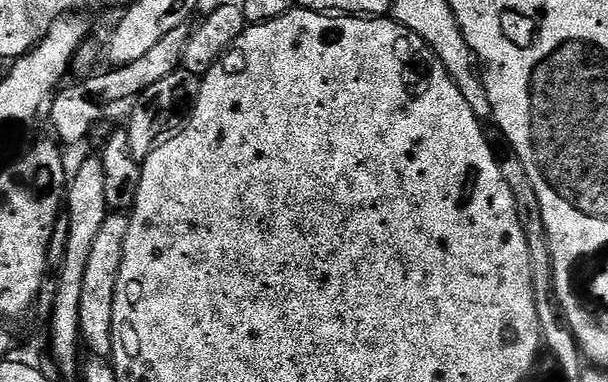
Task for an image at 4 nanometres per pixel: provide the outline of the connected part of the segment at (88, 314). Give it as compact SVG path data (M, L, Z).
M112 212L98 226L98 235L94 237L94 246L90 246L90 259L86 261L86 275L82 277L82 306L80 307L80 339L83 347L92 351L96 358L108 358L112 355L112 327L114 326L114 294L116 293L116 276L122 266L122 254L126 242L128 216L124 212Z

